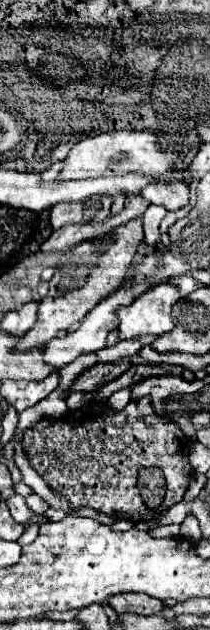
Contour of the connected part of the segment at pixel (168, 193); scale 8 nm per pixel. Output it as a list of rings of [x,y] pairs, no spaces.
[[[176,180],[176,184],[152,184],[144,188],[142,196],[150,204],[160,204],[166,210],[180,210],[190,202],[190,188],[182,180]]]

